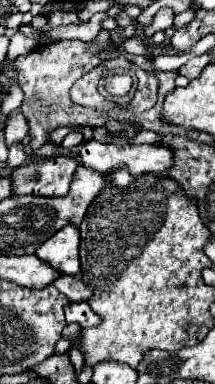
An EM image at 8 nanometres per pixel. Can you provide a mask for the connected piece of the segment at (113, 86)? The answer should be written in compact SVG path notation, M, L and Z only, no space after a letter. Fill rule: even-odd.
M112 74L106 78L105 89L112 95L124 96L132 86L130 74Z

